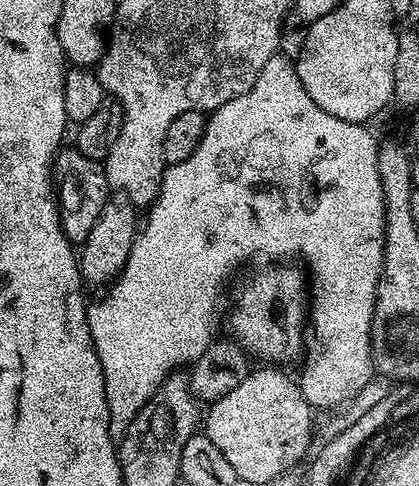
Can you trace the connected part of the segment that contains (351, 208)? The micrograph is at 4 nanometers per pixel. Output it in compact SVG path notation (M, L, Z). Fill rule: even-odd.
M277 52L261 68L253 88L225 104L221 104L216 110L210 111L207 118L207 127L203 138L197 144L193 156L189 160L181 160L181 164L167 166L163 172L161 188L155 201L146 211L147 223L142 223L141 229L136 233L135 243L127 257L127 263L118 278L110 283L106 291L107 298L99 298L93 301L87 308L87 323L93 340L93 348L97 352L97 360L101 360L101 372L105 376L105 400L109 404L109 432L112 438L118 440L125 436L129 424L133 424L133 416L145 408L145 404L155 394L155 390L170 375L180 368L196 362L209 348L216 337L214 322L219 318L219 309L223 306L222 286L231 278L231 273L242 262L250 258L267 258L268 263L275 264L280 260L299 260L304 258L311 265L309 270L309 326L315 329L315 348L306 355L307 363L303 371L297 374L297 381L305 400L312 407L323 410L331 410L350 398L355 398L367 385L375 374L375 361L371 359L371 321L375 311L375 293L379 277L383 274L383 233L387 227L387 213L385 212L385 200L381 188L381 176L377 172L377 156L379 155L380 143L375 142L373 135L367 131L364 123L349 123L345 120L331 116L324 109L319 108L313 102L313 97L305 90L305 85L298 78L296 63L287 59L283 52Z

